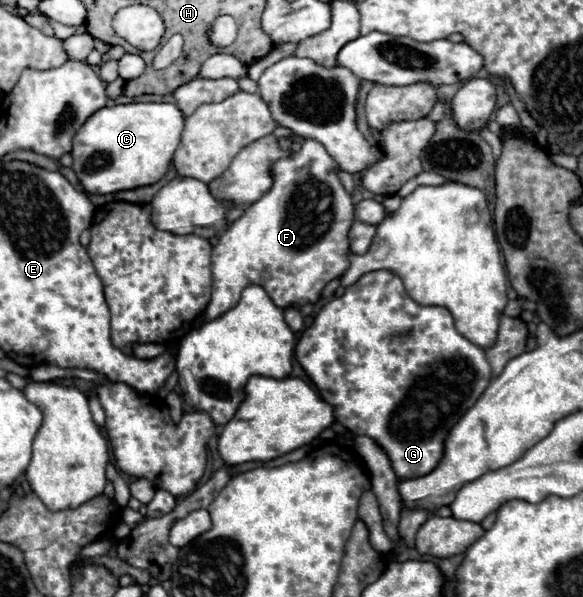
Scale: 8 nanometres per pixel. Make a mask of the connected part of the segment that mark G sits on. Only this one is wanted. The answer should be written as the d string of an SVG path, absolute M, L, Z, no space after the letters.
M378 270L378 272L368 272L364 274L354 286L350 286L346 290L344 296L340 298L334 298L330 300L320 312L318 316L314 318L312 326L302 334L300 342L296 344L296 360L300 362L300 366L306 370L306 374L312 378L314 386L318 388L320 396L334 406L334 416L336 416L336 422L340 422L344 428L348 428L354 436L370 436L374 438L388 454L388 458L392 460L392 466L394 466L394 472L398 476L398 480L404 480L404 478L416 478L416 476L424 476L428 474L440 460L442 456L442 450L444 450L444 438L448 434L448 430L460 420L460 416L464 416L464 412L468 408L472 408L472 404L480 398L480 394L486 390L486 386L490 384L490 364L486 360L486 354L480 346L472 344L470 340L466 340L464 336L460 336L454 328L454 320L452 320L452 314L446 310L446 308L440 308L440 306L420 306L416 304L402 280L392 274L392 272L386 272L386 270Z

